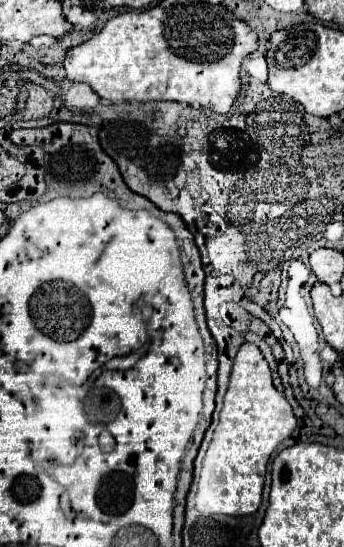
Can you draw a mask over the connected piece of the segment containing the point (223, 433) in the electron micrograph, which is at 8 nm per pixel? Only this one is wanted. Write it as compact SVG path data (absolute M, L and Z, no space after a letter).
M253 343L241 345L233 361L233 369L229 375L229 387L225 393L225 403L223 403L219 419L221 421L213 433L211 445L203 459L195 507L203 515L251 515L261 505L261 493L263 493L263 483L265 483L265 473L267 473L267 463L269 463L271 453L293 433L297 425L297 419L293 415L289 401L285 399L283 393L279 393L273 387L271 369L267 361L263 359L259 347Z

